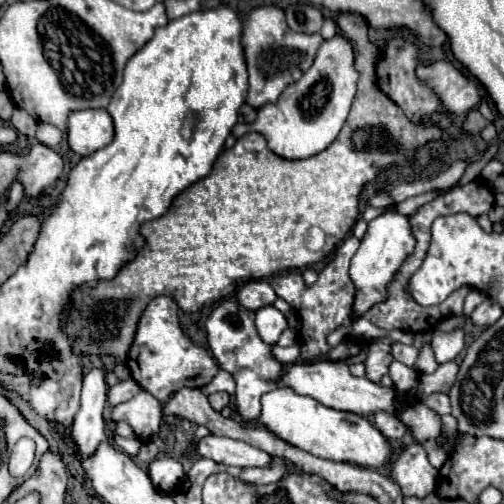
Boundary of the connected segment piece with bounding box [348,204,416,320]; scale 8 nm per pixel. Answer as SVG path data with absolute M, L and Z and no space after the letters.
M394 204L386 206L384 214L376 216L374 220L368 222L368 230L366 230L364 238L360 240L360 248L352 256L350 270L348 270L348 274L354 282L354 288L356 288L356 296L354 296L354 304L352 304L354 320L362 318L372 306L376 306L388 298L388 286L392 284L394 276L398 274L402 262L414 252L414 246L416 246L416 238L412 234L410 216L398 214Z

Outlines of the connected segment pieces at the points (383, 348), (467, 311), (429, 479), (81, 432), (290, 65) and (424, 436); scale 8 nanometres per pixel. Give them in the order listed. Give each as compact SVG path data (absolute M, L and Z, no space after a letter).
M372 344L368 358L366 358L366 378L370 378L372 382L378 382L382 374L388 374L388 366L392 362L392 354L390 354L390 346L386 344Z
M473 289L465 299L463 314L469 317L476 306L480 305L485 300L485 298L485 294L482 294L482 292L478 292L478 290Z
M420 444L408 446L392 462L390 476L402 488L404 496L424 498L434 492L438 470L428 462L428 456Z
M94 368L84 376L84 386L82 386L82 398L80 398L80 410L74 416L72 422L72 440L78 450L78 456L90 458L98 444L108 442L114 444L112 438L106 434L106 424L104 424L104 402L106 402L106 380L104 372Z
M262 6L252 10L244 20L242 46L246 54L250 88L248 104L260 108L266 102L276 102L278 94L290 84L296 82L314 62L314 56L324 38L320 34L294 34L284 20L284 12L276 6Z
M422 402L418 406L410 406L402 418L406 418L406 424L418 442L440 438L440 416L434 410L426 408Z

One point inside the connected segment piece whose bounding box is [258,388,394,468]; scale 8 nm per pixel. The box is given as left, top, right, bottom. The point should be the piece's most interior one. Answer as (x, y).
(341, 436)

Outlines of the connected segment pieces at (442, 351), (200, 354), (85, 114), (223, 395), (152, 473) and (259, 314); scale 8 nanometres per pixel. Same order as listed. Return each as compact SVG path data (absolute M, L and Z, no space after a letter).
M454 330L450 334L444 332L434 332L434 342L432 342L432 350L436 356L438 364L450 362L454 360L464 348L464 330Z
M166 296L154 298L144 310L138 324L136 340L130 352L132 354L128 354L126 364L132 372L132 378L144 390L154 394L160 402L166 402L170 394L184 384L188 386L208 384L218 372L218 366L214 358L208 354L208 350L202 346L196 346L192 340L184 336L178 320L178 306L172 298L166 298Z
M104 108L76 110L68 118L68 144L80 156L90 156L114 140L114 124Z
M216 392L216 394L212 394L212 396L208 396L208 400L210 400L210 406L214 408L214 410L222 410L222 408L226 408L228 406L228 402L230 402L230 396L228 396L228 392Z
M156 458L148 466L148 476L154 488L158 488L160 492L172 494L184 480L184 468L174 458Z
M270 304L270 306L264 306L264 308L256 310L256 328L258 328L264 342L276 344L282 330L286 330L288 324L286 324L284 314Z

